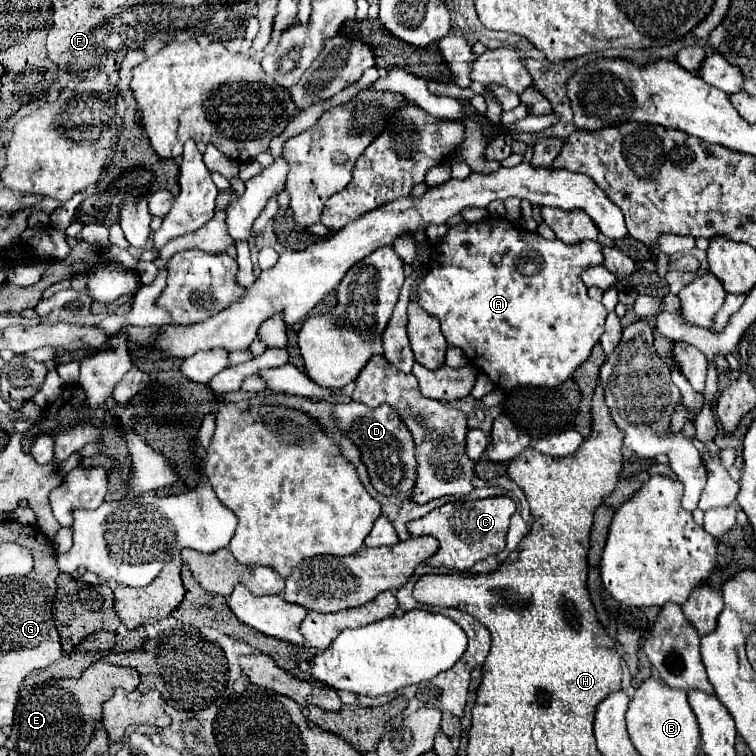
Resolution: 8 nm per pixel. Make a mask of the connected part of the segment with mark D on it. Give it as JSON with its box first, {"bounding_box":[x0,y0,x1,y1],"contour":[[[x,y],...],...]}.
{"bounding_box":[333,401,417,497],"contour":[[[349,401],[349,403],[337,403],[333,409],[333,417],[337,419],[339,427],[351,435],[351,439],[361,447],[363,451],[363,463],[369,469],[369,477],[373,487],[383,495],[397,495],[409,497],[413,491],[413,485],[417,481],[417,459],[415,459],[415,439],[407,425],[401,421],[401,417],[395,413],[389,405],[379,405],[377,409],[371,409],[367,405]]]}

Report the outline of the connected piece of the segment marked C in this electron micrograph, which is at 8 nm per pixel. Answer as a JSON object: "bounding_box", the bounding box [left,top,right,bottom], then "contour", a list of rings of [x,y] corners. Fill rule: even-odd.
{"bounding_box":[407,497,515,571],"contour":[[[487,497],[471,501],[469,507],[463,503],[445,503],[421,519],[409,521],[407,529],[411,535],[433,535],[439,541],[439,551],[427,559],[427,565],[447,567],[457,571],[471,569],[477,561],[497,555],[505,547],[505,533],[509,519],[515,513],[515,501],[511,497]]]}

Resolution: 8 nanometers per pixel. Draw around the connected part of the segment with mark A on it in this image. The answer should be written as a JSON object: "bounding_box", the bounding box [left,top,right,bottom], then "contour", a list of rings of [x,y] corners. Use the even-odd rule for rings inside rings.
{"bounding_box":[419,217,607,387],"contour":[[[489,217],[481,223],[451,227],[433,251],[429,273],[419,285],[419,305],[441,321],[447,343],[463,349],[467,359],[481,367],[497,387],[561,385],[589,357],[605,331],[607,311],[589,299],[587,287],[581,281],[581,273],[587,267],[603,263],[599,241],[579,241],[573,245],[561,239],[547,241],[537,231],[515,227],[507,219]]]}

